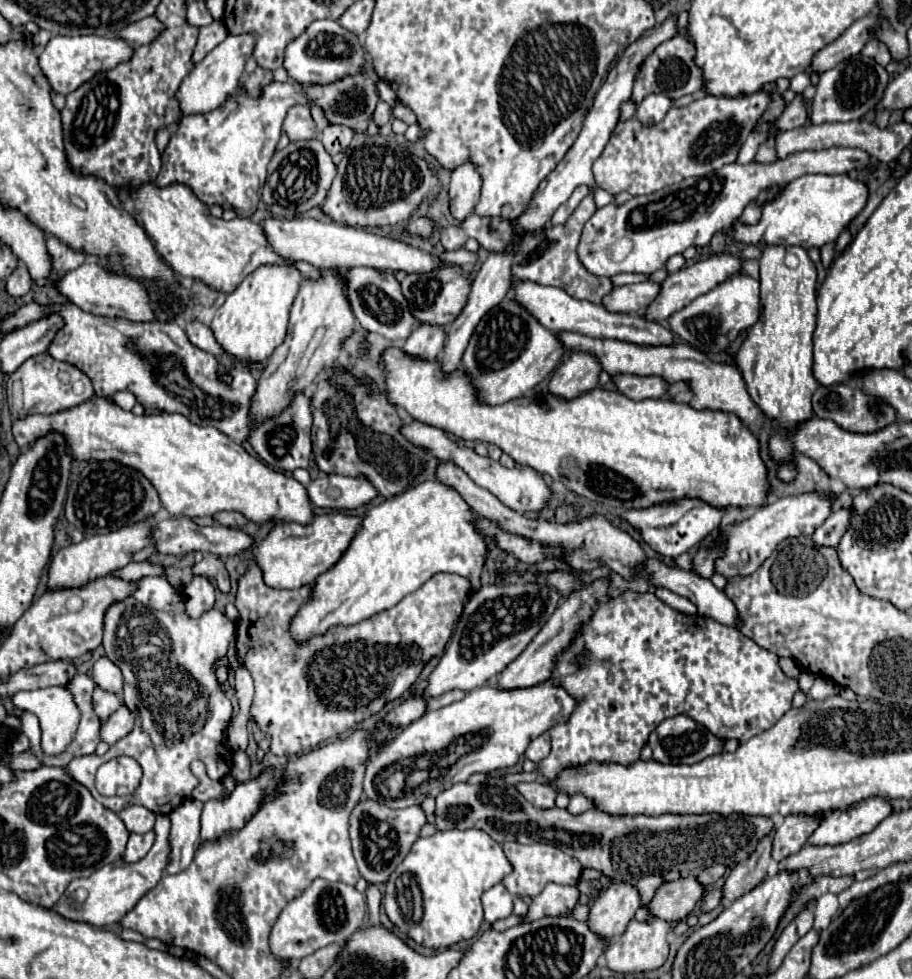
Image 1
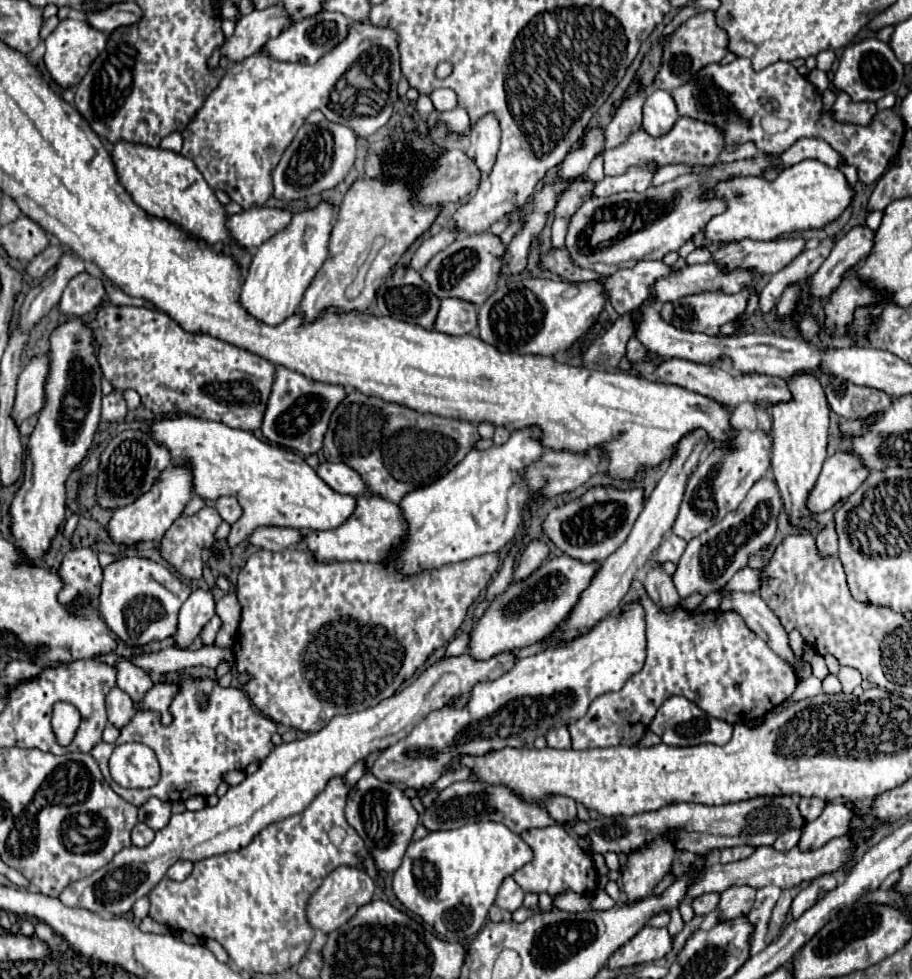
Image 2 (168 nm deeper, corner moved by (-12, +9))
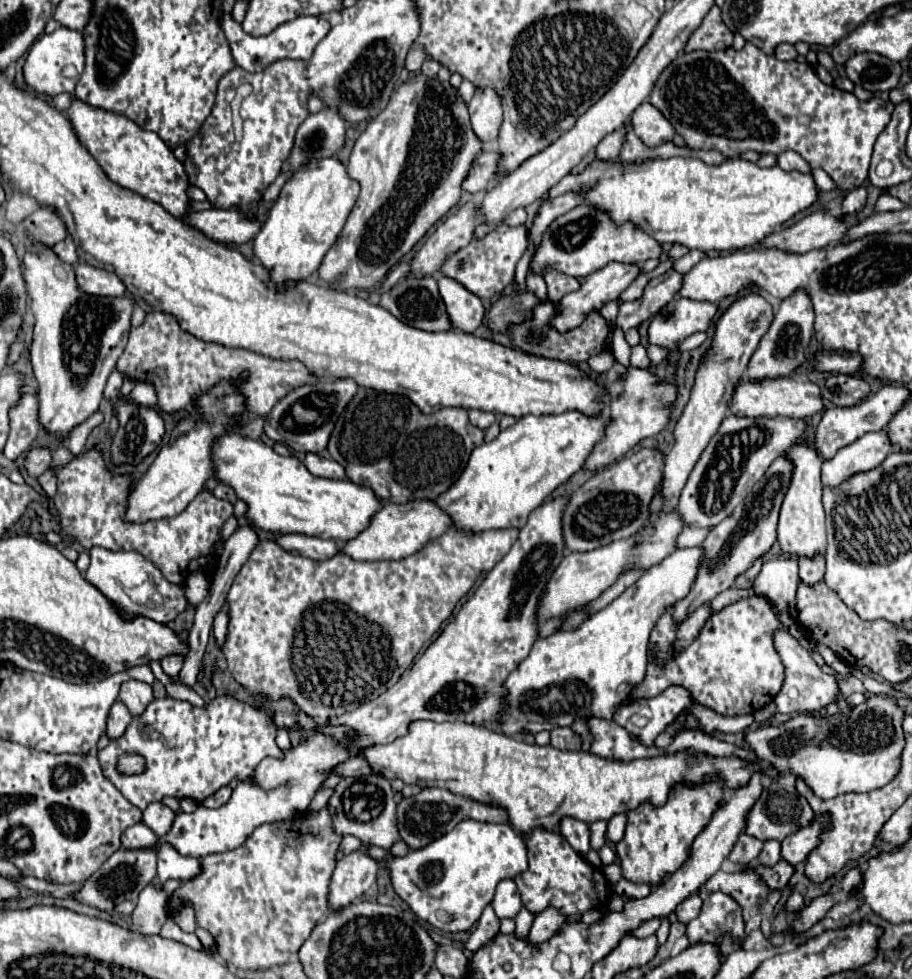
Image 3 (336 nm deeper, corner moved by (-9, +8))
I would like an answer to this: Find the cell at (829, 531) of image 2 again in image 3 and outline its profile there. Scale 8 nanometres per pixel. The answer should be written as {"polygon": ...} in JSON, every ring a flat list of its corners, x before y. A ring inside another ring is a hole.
{"polygon":[[803,556,799,560,799,578,805,584,815,584,823,578,825,574,825,556,813,556,813,560,809,560,809,556]]}

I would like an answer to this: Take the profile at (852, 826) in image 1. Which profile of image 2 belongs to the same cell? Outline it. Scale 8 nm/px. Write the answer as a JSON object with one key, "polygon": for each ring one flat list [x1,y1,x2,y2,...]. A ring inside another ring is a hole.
{"polygon":[[830,803,824,807,820,817,808,821,802,827,802,837,798,841,800,851,810,851,826,845,830,839,842,837,848,833,848,819,852,819,852,811,844,803]]}

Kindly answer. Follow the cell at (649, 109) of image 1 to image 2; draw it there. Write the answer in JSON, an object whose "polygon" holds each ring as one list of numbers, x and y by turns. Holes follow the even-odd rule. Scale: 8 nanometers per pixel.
{"polygon":[[652,89,648,93,642,113,642,129,652,137,666,135,678,121,676,103,672,103,672,95,662,89]]}

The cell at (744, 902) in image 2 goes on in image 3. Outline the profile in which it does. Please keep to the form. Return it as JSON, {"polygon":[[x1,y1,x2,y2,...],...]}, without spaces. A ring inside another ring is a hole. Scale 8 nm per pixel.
{"polygon":[[713,892,705,898,701,914,687,924,687,936,691,944,713,942,721,948,721,956,727,958,733,950,743,946,743,914,741,906,725,892]]}

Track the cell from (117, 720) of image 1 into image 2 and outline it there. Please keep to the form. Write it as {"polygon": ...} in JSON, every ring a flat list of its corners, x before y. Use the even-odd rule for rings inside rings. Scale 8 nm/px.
{"polygon":[[170,681,170,683,158,683,152,687,152,691,148,691,148,695,144,697,144,703,140,703,140,707,136,709,152,709,161,715,161,721,165,725,172,722,172,716,168,711,168,705,172,701,172,697,180,691,178,681]]}

